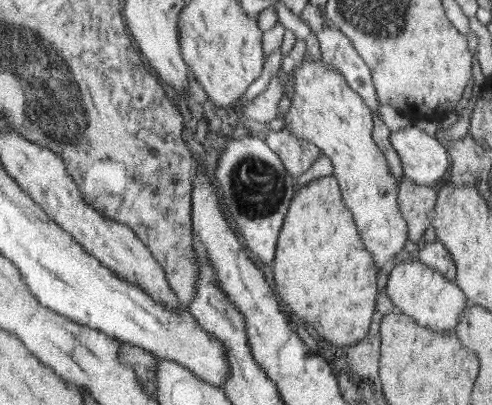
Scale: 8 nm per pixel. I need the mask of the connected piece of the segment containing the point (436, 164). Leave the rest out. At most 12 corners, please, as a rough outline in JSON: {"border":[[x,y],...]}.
{"border":[[390,132],[405,179],[435,187],[450,168],[437,137]]}

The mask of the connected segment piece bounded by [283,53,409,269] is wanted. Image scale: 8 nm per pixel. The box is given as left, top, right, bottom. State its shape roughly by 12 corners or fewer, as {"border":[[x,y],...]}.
{"border":[[307,53],[284,128],[332,161],[383,268],[409,228],[370,107]]}

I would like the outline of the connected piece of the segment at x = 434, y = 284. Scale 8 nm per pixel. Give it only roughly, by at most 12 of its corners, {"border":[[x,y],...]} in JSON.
{"border":[[418,259],[386,275],[397,311],[432,332],[454,331],[470,303]]}

